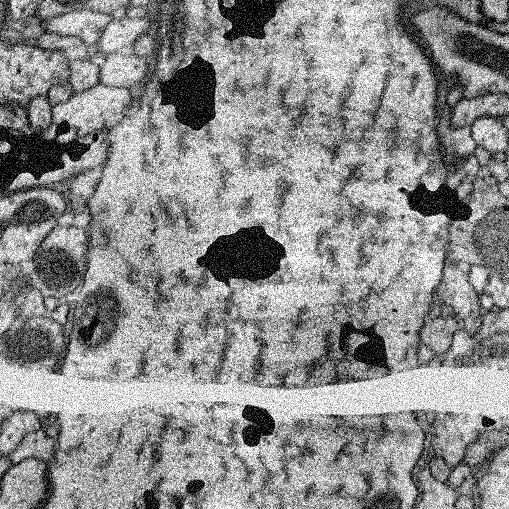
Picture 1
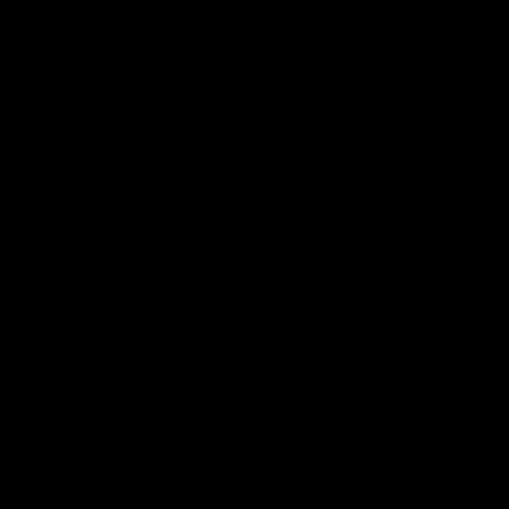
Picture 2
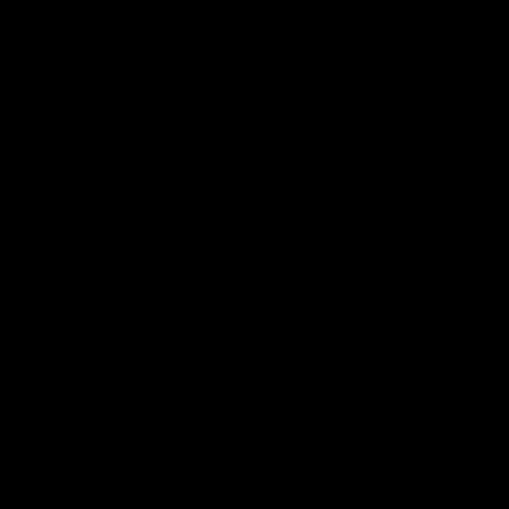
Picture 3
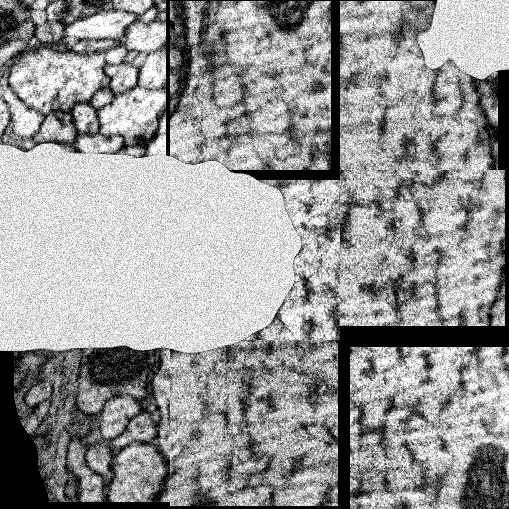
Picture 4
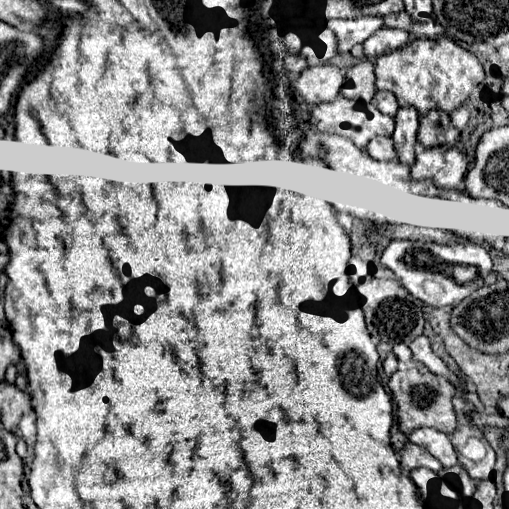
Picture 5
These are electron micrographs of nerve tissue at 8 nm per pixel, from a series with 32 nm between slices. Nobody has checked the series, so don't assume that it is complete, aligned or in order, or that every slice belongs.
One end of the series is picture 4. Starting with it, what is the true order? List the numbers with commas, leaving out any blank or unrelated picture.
4, 1, 5

